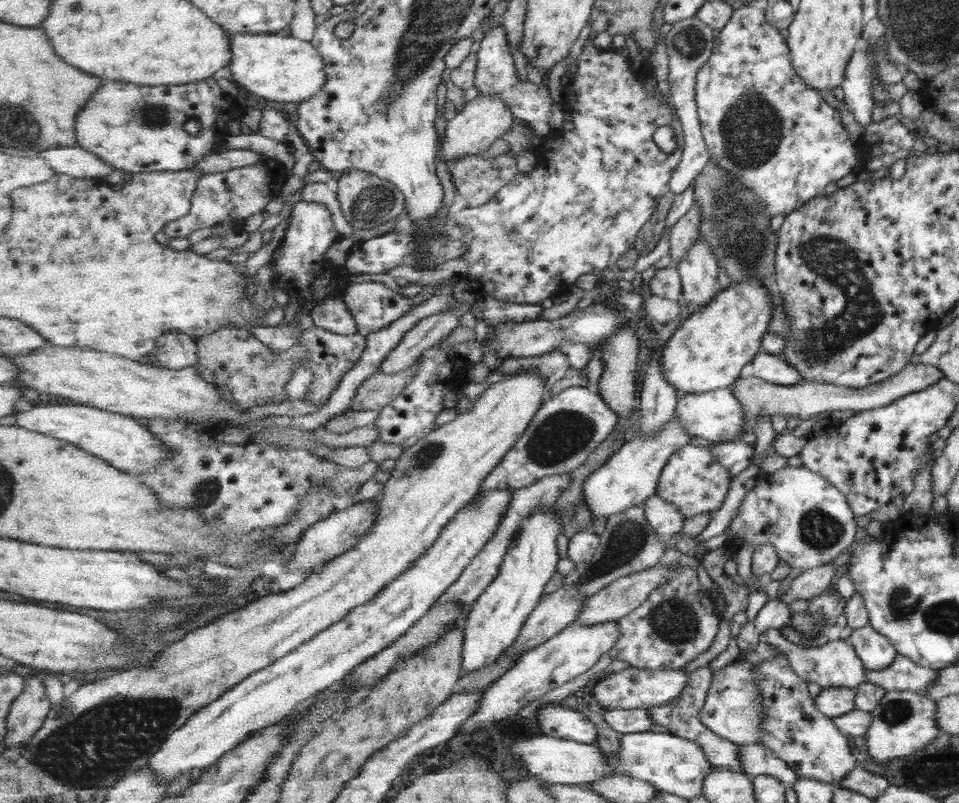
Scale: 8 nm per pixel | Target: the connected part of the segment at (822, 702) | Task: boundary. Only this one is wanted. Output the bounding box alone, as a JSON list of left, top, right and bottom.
[813,687,855,718]

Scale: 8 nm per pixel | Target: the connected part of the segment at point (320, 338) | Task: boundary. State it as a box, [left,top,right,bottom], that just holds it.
[299,325,368,404]

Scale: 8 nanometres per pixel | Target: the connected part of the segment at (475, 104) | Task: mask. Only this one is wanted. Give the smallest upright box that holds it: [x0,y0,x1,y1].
[439,95,515,165]

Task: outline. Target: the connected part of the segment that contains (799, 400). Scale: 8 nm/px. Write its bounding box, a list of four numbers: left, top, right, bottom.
[730,363,943,432]

